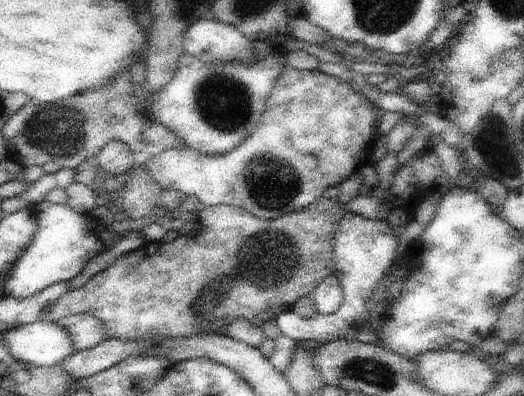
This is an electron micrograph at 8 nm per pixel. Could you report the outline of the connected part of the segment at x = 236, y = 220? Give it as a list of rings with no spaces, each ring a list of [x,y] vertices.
[[[325,196],[314,200],[309,206],[303,208],[303,210],[279,216],[279,218],[275,220],[257,218],[257,216],[253,216],[250,212],[239,208],[239,206],[229,204],[207,205],[203,210],[200,210],[200,215],[195,219],[195,228],[193,228],[192,232],[179,235],[169,243],[165,243],[161,240],[146,240],[142,246],[119,256],[110,266],[92,276],[88,281],[77,284],[77,286],[67,292],[59,302],[49,304],[49,308],[45,308],[45,312],[43,312],[41,318],[43,318],[43,321],[57,322],[59,318],[65,318],[65,316],[71,314],[91,314],[91,316],[99,318],[99,322],[103,322],[103,326],[105,326],[105,330],[107,330],[107,334],[105,334],[107,340],[110,338],[119,338],[119,340],[177,338],[177,336],[179,336],[179,338],[187,338],[187,336],[191,336],[191,334],[203,334],[203,332],[227,336],[227,334],[223,332],[223,328],[225,328],[227,324],[231,324],[233,320],[243,319],[251,322],[273,320],[276,316],[279,316],[279,314],[291,311],[291,308],[293,308],[293,305],[299,298],[311,294],[317,286],[324,281],[324,278],[327,278],[330,274],[334,274],[336,264],[334,260],[333,238],[340,220],[347,211],[348,208],[346,204],[342,204],[332,198],[325,198]]]

